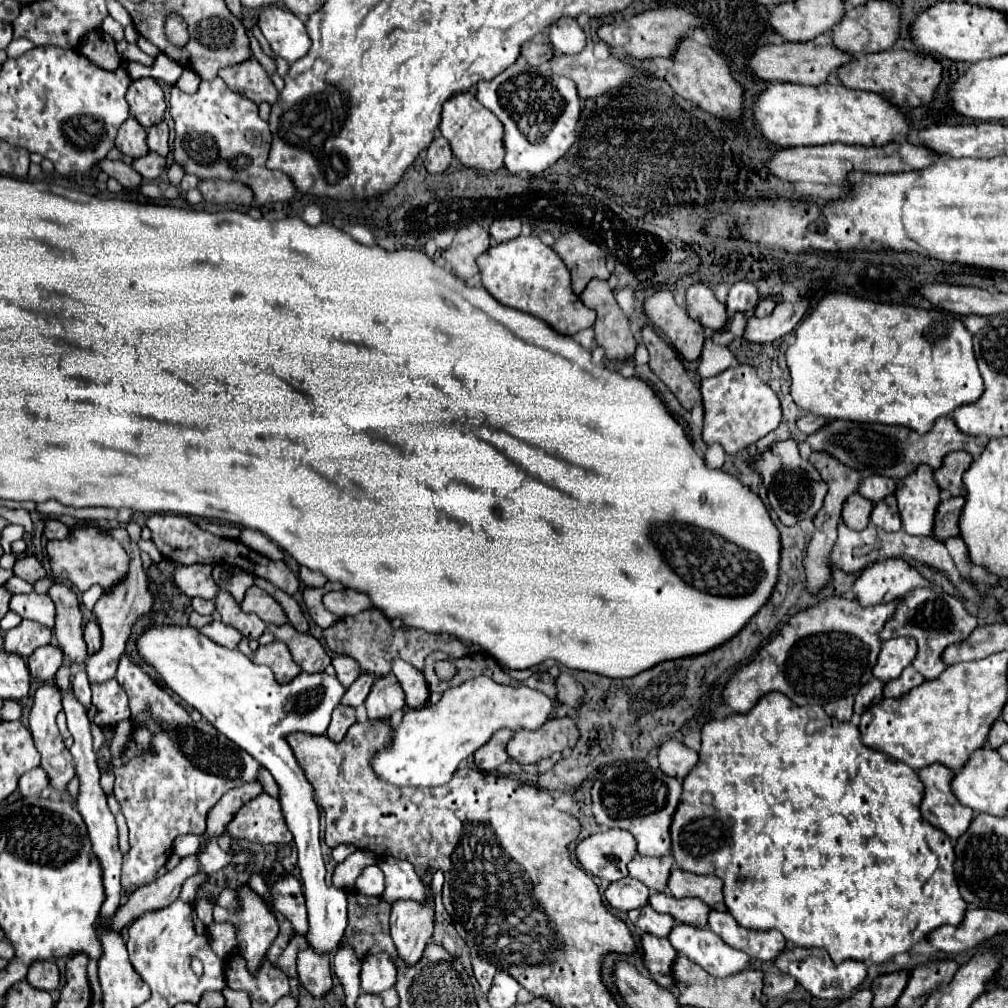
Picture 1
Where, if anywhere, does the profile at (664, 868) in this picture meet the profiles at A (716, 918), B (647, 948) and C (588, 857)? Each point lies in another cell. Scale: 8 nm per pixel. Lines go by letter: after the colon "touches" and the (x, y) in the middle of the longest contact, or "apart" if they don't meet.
A: apart
B: apart
C: touches (628, 863)

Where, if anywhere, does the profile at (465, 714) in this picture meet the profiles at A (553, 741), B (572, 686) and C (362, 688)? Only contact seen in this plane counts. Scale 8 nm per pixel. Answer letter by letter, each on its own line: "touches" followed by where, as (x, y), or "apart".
A: touches (535, 729)
B: touches (559, 702)
C: apart

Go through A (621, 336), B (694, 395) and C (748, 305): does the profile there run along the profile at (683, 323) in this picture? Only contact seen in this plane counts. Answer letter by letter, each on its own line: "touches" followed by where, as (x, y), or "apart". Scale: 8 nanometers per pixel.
A: apart
B: touches (665, 340)
C: apart

